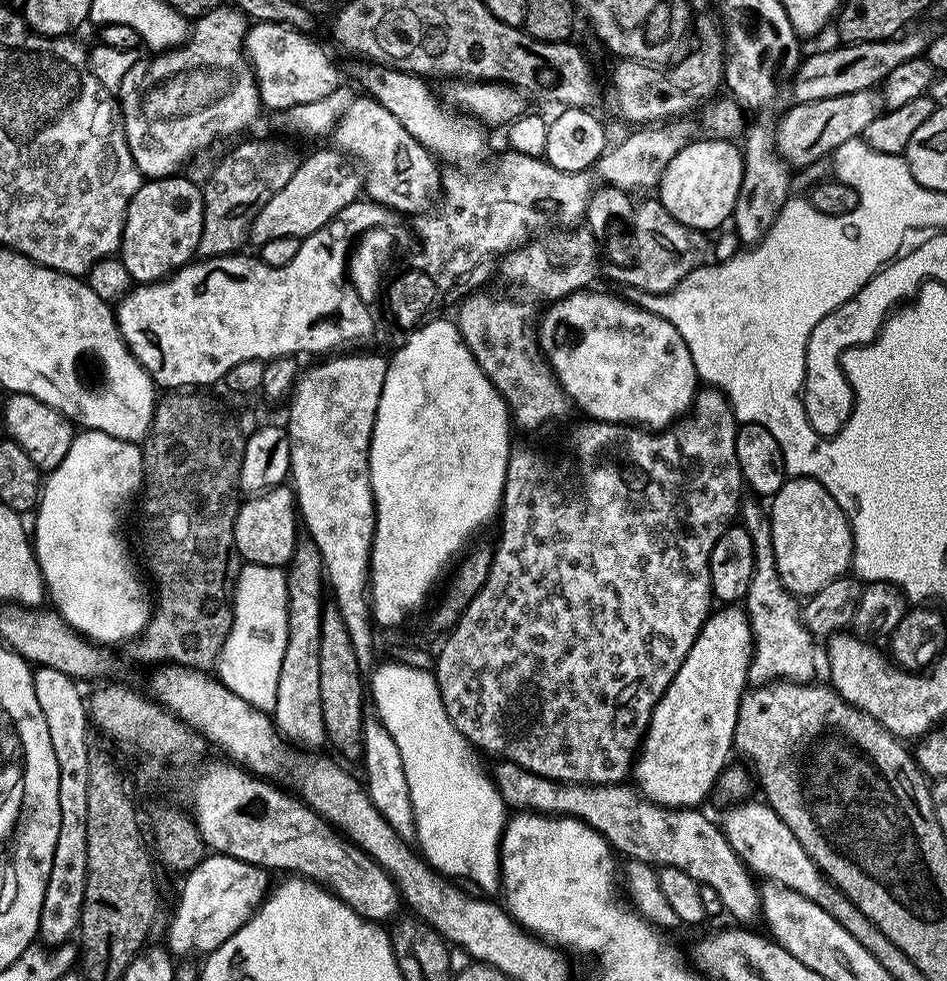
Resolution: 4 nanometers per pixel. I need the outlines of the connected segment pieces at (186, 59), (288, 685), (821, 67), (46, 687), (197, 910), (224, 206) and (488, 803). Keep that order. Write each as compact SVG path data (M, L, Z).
M221 6L210 10L204 16L199 17L191 25L187 41L179 48L169 48L161 51L148 64L148 69L142 72L142 79L152 82L160 76L180 72L180 88L186 76L192 84L192 68L204 66L212 76L210 82L214 86L222 84L228 88L228 92L234 92L234 98L228 98L228 104L220 106L206 106L204 110L198 110L196 114L172 114L162 116L158 114L156 122L144 122L140 118L142 114L142 98L136 104L136 98L130 98L130 102L122 102L122 134L130 146L130 154L138 166L141 177L155 178L157 176L170 176L181 171L180 168L191 156L204 152L215 140L223 136L232 136L243 128L248 128L256 120L256 115L262 112L260 103L260 91L256 85L256 76L252 73L252 65L248 63L244 51L244 38L248 34L249 21L243 12L235 7Z
M304 538L286 565L288 577L288 637L278 670L278 694L271 715L280 735L300 750L325 747L322 689L318 683L318 638L322 636L322 610L326 607L326 577L318 546Z
M905 31L891 40L867 40L861 44L841 43L840 48L832 48L829 52L805 55L790 81L791 99L796 102L814 102L822 98L838 98L838 94L875 89L888 77L890 70L902 66L902 62L910 62L910 58L925 55L929 37L912 31Z
M37 667L32 673L34 682L34 694L38 697L38 707L42 709L42 718L46 718L46 730L50 730L50 746L54 746L54 762L58 762L58 810L60 811L60 825L58 826L58 846L54 846L54 862L50 866L50 878L46 882L46 894L42 902L42 914L40 915L40 931L38 940L44 946L59 946L69 943L73 939L74 933L80 926L80 915L82 914L82 902L86 894L86 798L90 795L90 754L88 749L88 728L90 729L90 708L84 705L84 696L80 693L81 685L72 677L62 674L62 670L50 670L49 668Z
M205 855L200 864L183 877L180 901L168 924L167 951L173 957L188 958L191 952L211 954L221 948L264 903L270 891L268 876L257 864L247 864L233 856Z
M244 140L237 148L232 148L216 164L216 169L208 176L208 181L203 181L204 217L202 218L202 238L198 238L197 253L201 257L230 256L237 251L240 243L248 240L248 232L252 228L254 218L278 190L294 178L294 170L298 170L301 153L296 153L288 144L280 140Z
M387 662L388 664L377 663L371 669L370 675L370 700L374 705L374 711L380 717L380 721L386 726L386 730L390 734L390 738L394 738L398 750L402 754L402 767L406 769L406 786L410 788L410 802L414 806L414 818L416 819L416 839L419 851L422 853L424 860L432 865L437 872L448 878L457 878L456 876L465 876L472 884L477 884L481 888L479 891L484 894L492 894L492 892L501 887L500 882L500 839L504 833L506 823L506 805L503 798L500 797L500 792L496 788L496 783L493 782L491 775L487 771L480 772L479 764L481 757L477 755L471 744L464 735L454 726L454 722L450 722L450 718L446 714L446 706L440 697L438 690L438 682L435 675L426 669L415 668L414 666L404 665L402 663Z

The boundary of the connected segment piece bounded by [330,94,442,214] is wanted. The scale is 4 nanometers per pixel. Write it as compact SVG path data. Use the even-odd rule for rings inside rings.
M367 94L357 95L338 118L335 128L330 133L330 140L345 156L355 158L362 165L366 173L362 180L362 188L372 203L380 204L393 213L416 212L415 214L427 213L437 203L442 192L442 168L437 157L427 148L423 148L414 138L414 134L410 134L410 130L406 130L406 126L402 126L402 122L398 122L398 118L394 118L394 114L390 114L390 110L386 110L386 106L382 106L374 97Z

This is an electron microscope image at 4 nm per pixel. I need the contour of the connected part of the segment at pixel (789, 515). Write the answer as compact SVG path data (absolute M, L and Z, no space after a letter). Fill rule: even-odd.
M805 476L788 478L771 499L774 559L786 590L797 598L807 598L849 571L852 525L826 486Z

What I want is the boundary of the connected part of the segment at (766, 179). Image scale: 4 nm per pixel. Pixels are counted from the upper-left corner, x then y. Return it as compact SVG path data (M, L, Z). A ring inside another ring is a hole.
M764 120L758 121L757 124L749 123L742 137L744 173L738 198L734 202L730 224L739 243L744 246L756 245L763 239L790 197L792 187L790 165L780 157L774 147L775 143L776 134L773 125L771 123L768 125Z

